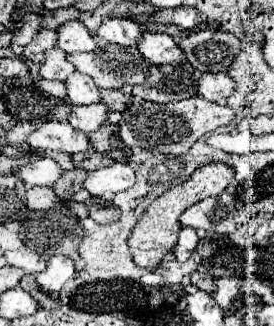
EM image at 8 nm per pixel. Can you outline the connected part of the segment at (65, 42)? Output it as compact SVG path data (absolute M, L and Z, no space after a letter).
M68 21L58 29L58 43L62 51L76 53L76 51L94 51L98 49L94 37L80 21Z

